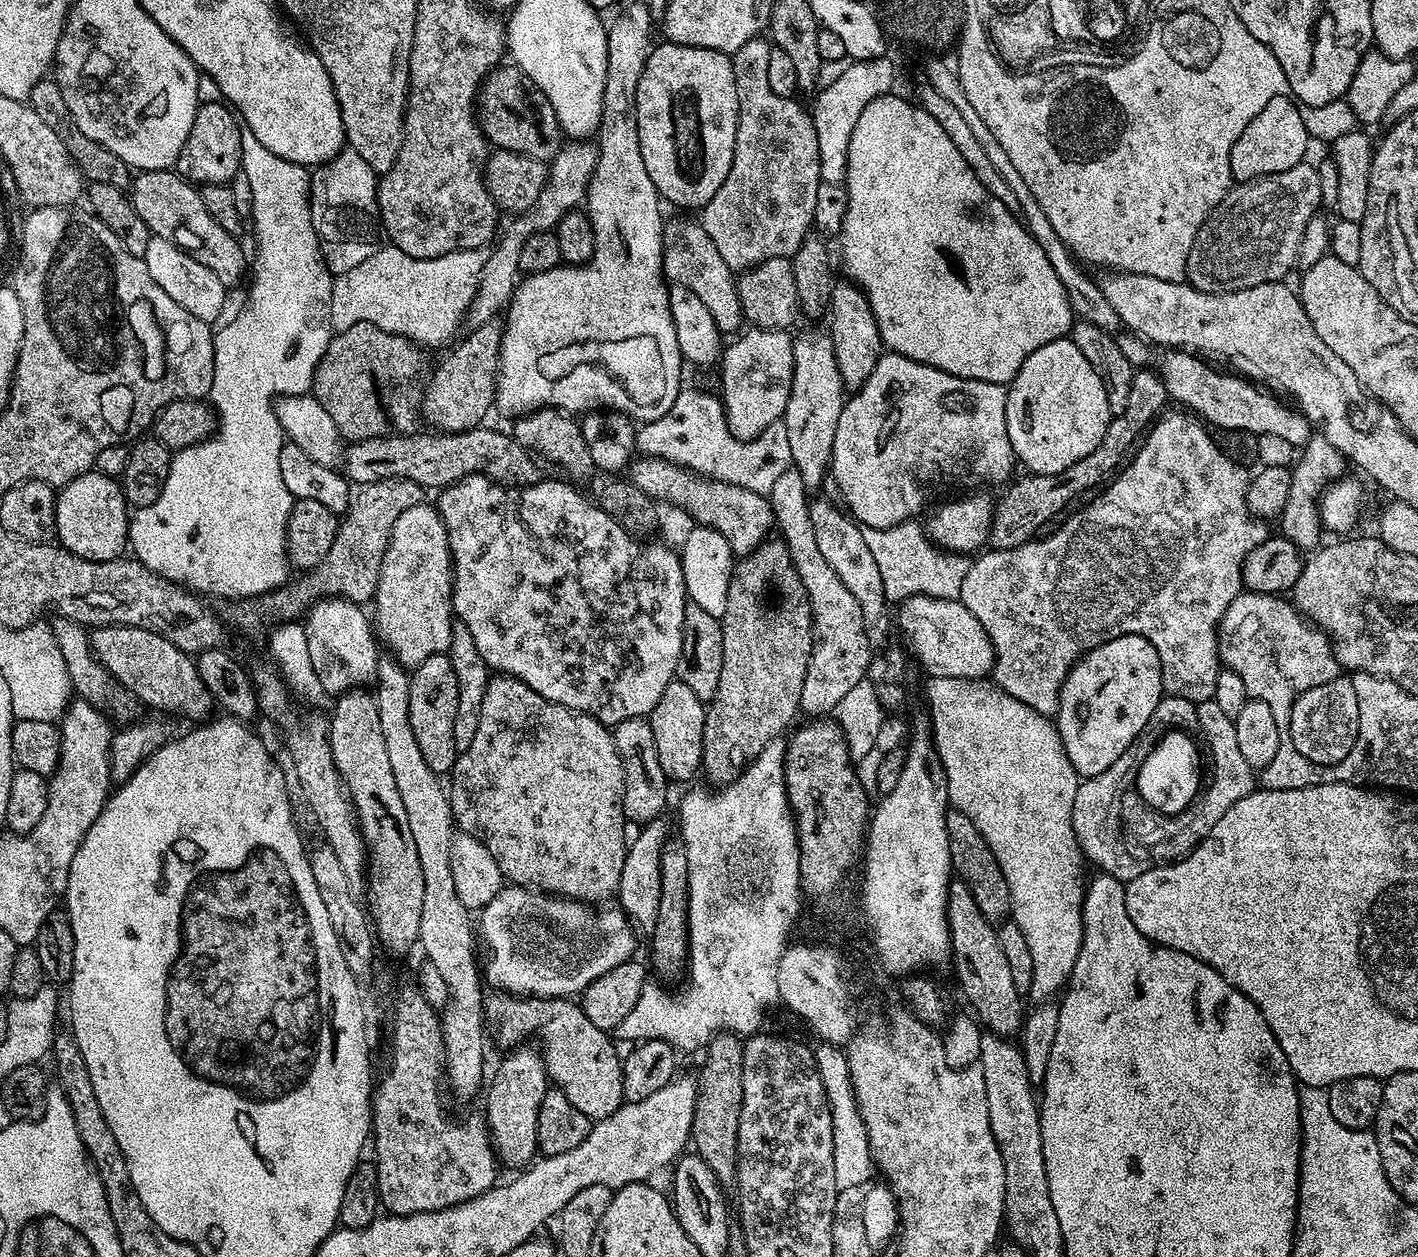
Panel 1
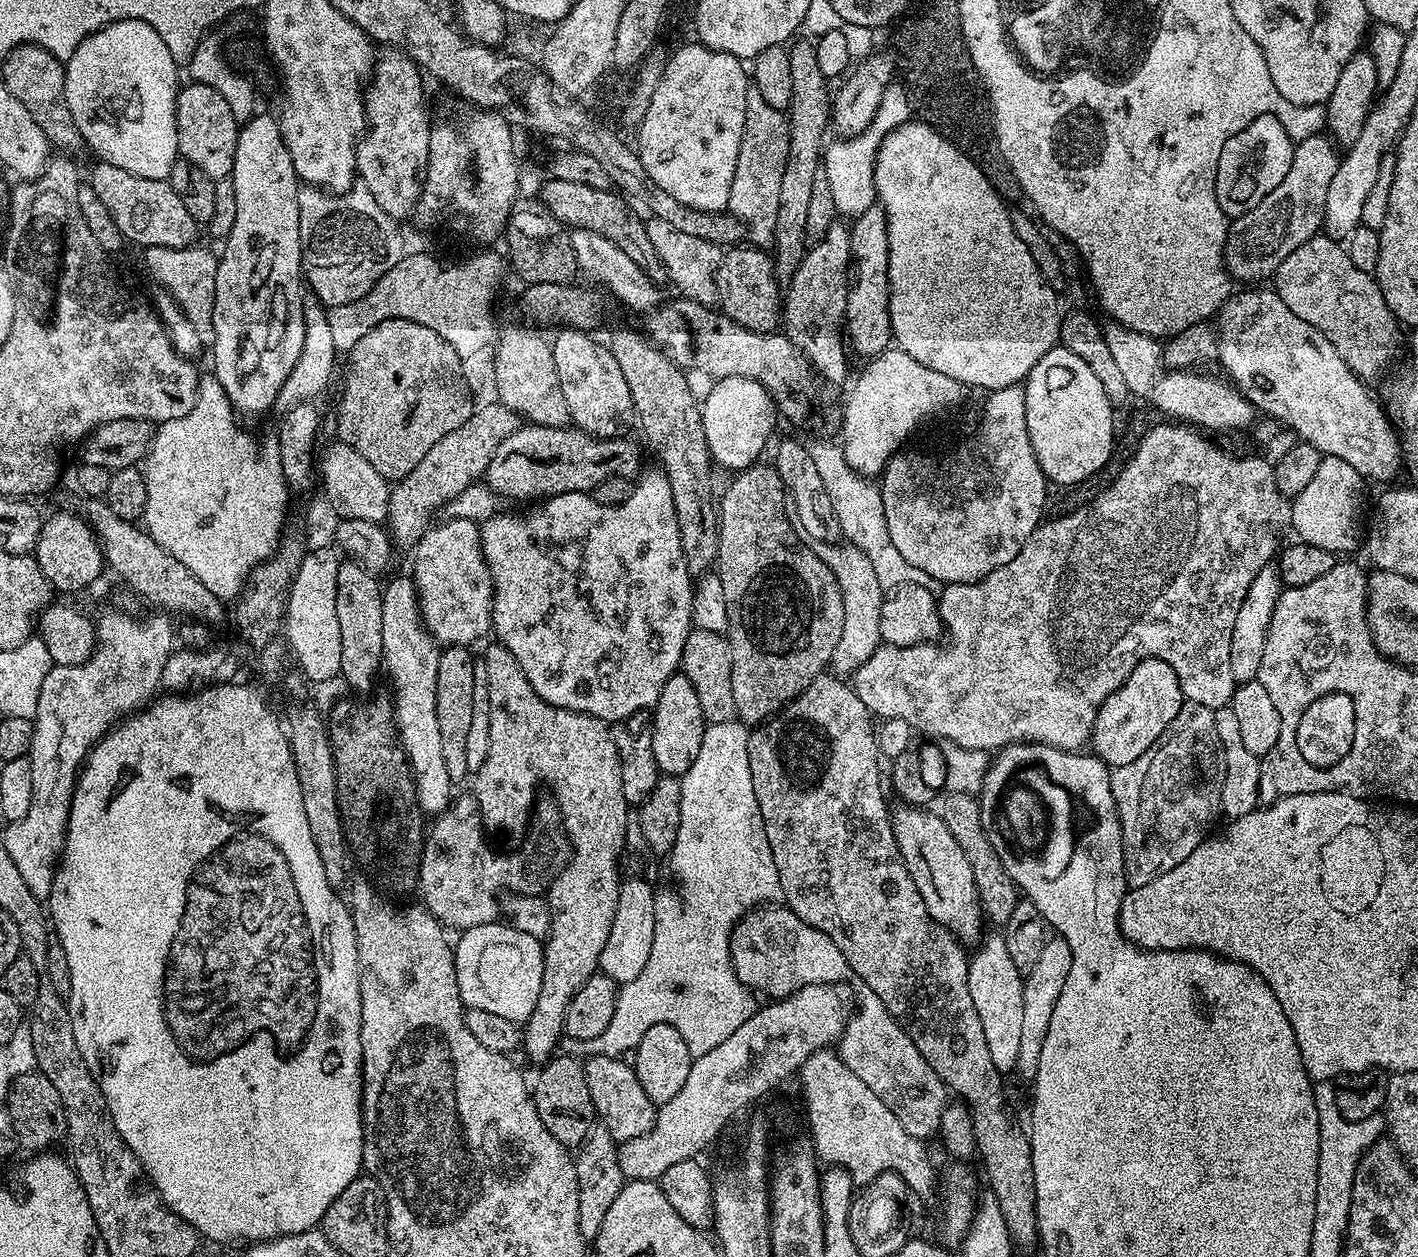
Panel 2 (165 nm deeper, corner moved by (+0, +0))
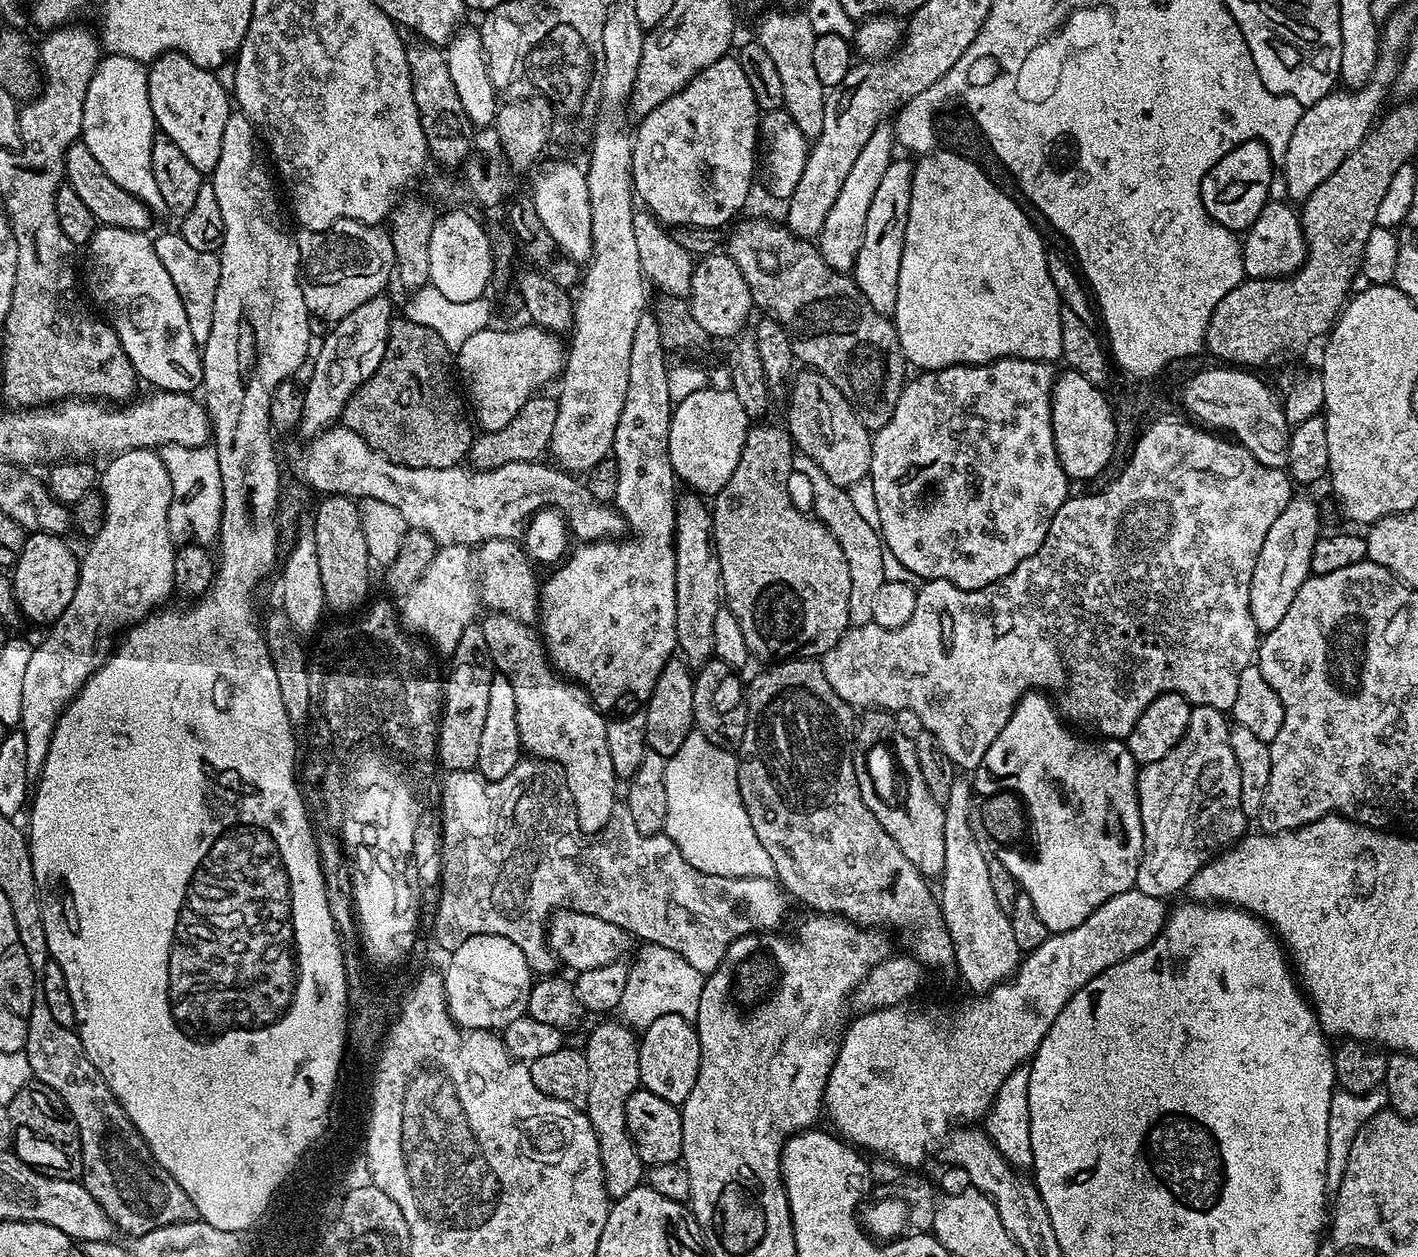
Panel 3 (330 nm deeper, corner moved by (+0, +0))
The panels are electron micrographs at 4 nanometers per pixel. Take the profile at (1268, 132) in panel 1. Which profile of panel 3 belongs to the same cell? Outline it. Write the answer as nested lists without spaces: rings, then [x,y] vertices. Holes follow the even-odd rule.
[[[1248,140],[1227,152],[1220,159],[1218,169],[1206,173],[1200,183],[1200,197],[1206,214],[1217,226],[1229,228],[1237,234],[1243,233],[1270,199],[1272,167],[1273,158],[1261,140]]]

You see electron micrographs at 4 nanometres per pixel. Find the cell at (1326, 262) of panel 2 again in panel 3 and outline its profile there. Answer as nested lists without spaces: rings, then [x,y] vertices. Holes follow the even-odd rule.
[[[1269,199],[1268,203],[1262,206],[1258,218],[1254,218],[1254,222],[1243,233],[1244,274],[1249,280],[1291,276],[1304,264],[1308,247],[1304,241],[1304,231],[1300,228],[1300,217],[1291,203],[1281,200]]]

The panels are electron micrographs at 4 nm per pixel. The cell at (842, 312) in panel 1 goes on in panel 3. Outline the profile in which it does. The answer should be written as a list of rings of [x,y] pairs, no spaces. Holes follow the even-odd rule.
[[[894,158],[886,166],[878,182],[870,211],[866,213],[866,230],[862,234],[862,246],[854,269],[854,279],[866,302],[878,310],[878,314],[891,317],[898,302],[898,270],[902,266],[902,250],[906,242],[906,222],[910,214],[910,186],[913,161]]]

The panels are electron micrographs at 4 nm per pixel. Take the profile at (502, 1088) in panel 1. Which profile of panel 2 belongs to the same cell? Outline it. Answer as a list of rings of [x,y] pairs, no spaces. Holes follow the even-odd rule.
[[[492,642],[492,645],[485,650],[482,662],[486,666],[486,686],[490,694],[490,751],[486,753],[486,762],[482,762],[480,769],[471,777],[472,788],[470,788],[470,794],[476,799],[476,811],[480,813],[480,822],[489,833],[505,832],[506,835],[512,836],[515,832],[522,831],[523,828],[525,831],[538,799],[536,791],[539,790],[540,784],[549,784],[553,792],[551,792],[551,795],[560,808],[562,828],[567,835],[570,845],[570,859],[568,863],[560,869],[558,875],[546,888],[548,911],[552,914],[552,929],[548,932],[546,943],[544,944],[542,990],[538,990],[538,1006],[534,1006],[534,1014],[530,1014],[530,1018],[523,1021],[522,1024],[522,1052],[525,1052],[536,1063],[536,1066],[540,1066],[552,1059],[554,1053],[557,1051],[556,1043],[562,1038],[565,1039],[564,1023],[566,1022],[566,1010],[570,1006],[574,994],[578,994],[578,990],[590,977],[597,975],[600,959],[602,958],[602,950],[606,946],[606,938],[610,938],[610,926],[614,926],[614,914],[618,910],[618,894],[620,893],[620,885],[622,883],[622,875],[620,876],[620,855],[625,855],[626,852],[624,839],[626,838],[626,822],[630,819],[630,805],[628,805],[626,798],[622,794],[622,770],[620,769],[618,750],[614,746],[612,729],[605,721],[593,716],[587,716],[585,712],[571,712],[565,708],[550,706],[545,700],[538,698],[538,694],[534,694],[534,686],[530,686],[530,682],[526,682],[526,674],[522,670],[522,666],[518,666],[518,658],[514,658],[514,654],[510,654],[510,650],[506,650],[506,646],[502,646],[498,642]]]

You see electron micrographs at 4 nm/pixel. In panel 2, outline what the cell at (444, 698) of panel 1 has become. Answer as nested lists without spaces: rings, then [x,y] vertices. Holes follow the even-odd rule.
[[[448,646],[438,658],[438,686],[436,709],[438,710],[438,734],[442,734],[442,758],[446,762],[446,774],[453,782],[460,782],[469,775],[466,766],[466,737],[470,731],[470,717],[474,714],[474,657],[464,646]]]

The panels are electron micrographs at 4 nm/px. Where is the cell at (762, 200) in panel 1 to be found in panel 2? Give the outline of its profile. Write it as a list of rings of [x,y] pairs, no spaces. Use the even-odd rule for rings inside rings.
[[[749,87],[746,94],[746,126],[742,130],[742,146],[738,146],[738,166],[734,166],[734,182],[730,186],[730,198],[727,211],[735,216],[743,235],[748,236],[749,245],[767,249],[774,238],[774,228],[778,222],[778,189],[782,187],[782,170],[786,170],[788,153],[788,118],[774,106],[768,105],[758,94],[758,90]]]

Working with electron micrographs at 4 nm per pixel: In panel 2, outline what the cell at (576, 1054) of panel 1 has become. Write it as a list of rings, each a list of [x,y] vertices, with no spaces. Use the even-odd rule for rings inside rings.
[[[592,1054],[587,1059],[583,1061],[586,1086],[590,1086],[590,1098],[599,1123],[618,1142],[638,1138],[650,1131],[656,1121],[658,1106],[646,1098],[646,1090],[642,1090],[642,1082],[638,1082],[635,1067],[624,1058]]]

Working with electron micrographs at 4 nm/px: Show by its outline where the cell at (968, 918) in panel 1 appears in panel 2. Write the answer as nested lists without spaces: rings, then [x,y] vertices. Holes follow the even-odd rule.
[[[924,806],[899,807],[893,807],[890,812],[894,838],[900,847],[906,870],[910,870],[910,878],[914,878],[914,886],[918,886],[918,894],[922,894],[926,910],[930,910],[930,918],[950,930],[961,944],[975,945],[985,931],[986,921],[966,853],[935,811]]]

